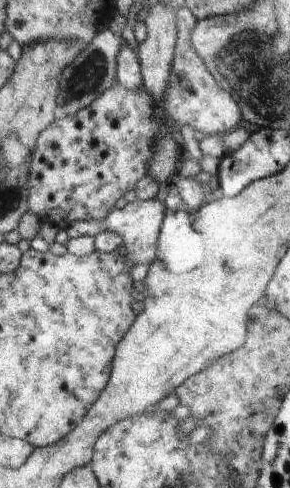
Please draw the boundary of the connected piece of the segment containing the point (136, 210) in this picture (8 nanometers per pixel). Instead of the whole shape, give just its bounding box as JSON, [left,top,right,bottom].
[73,197,166,266]

